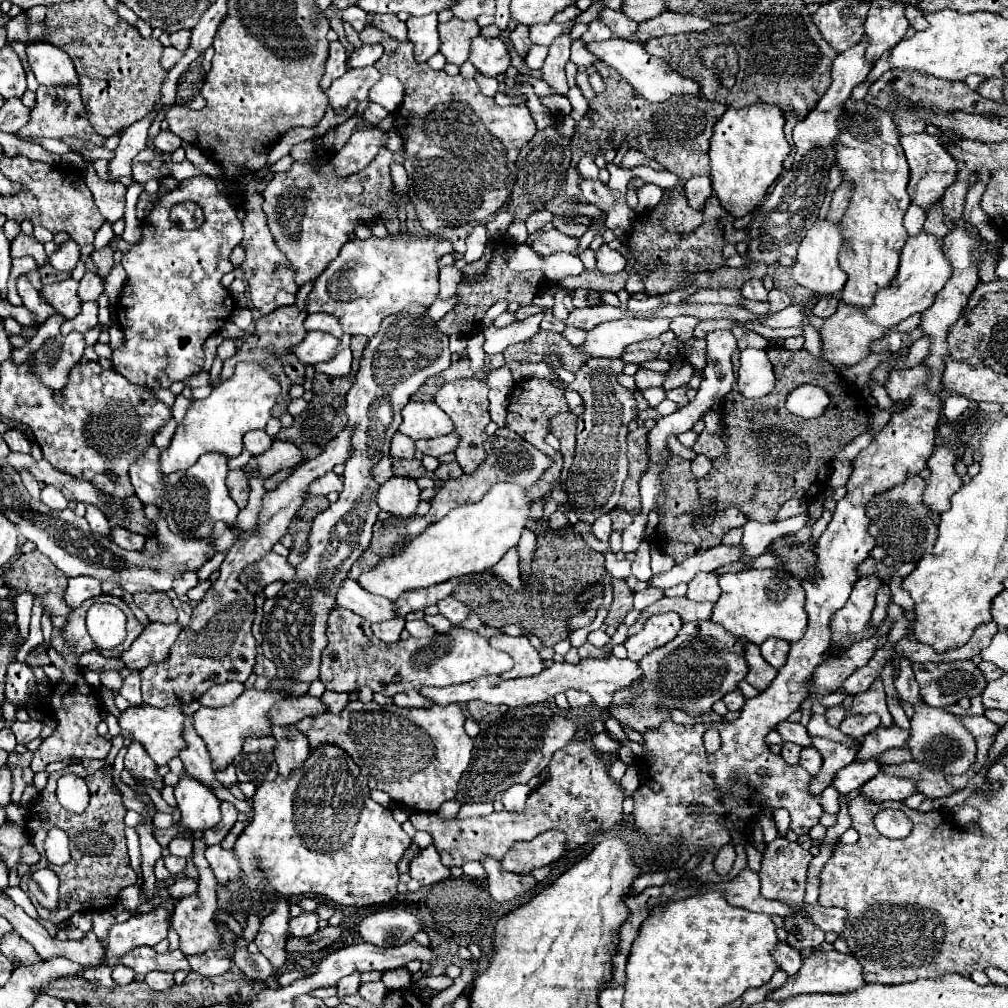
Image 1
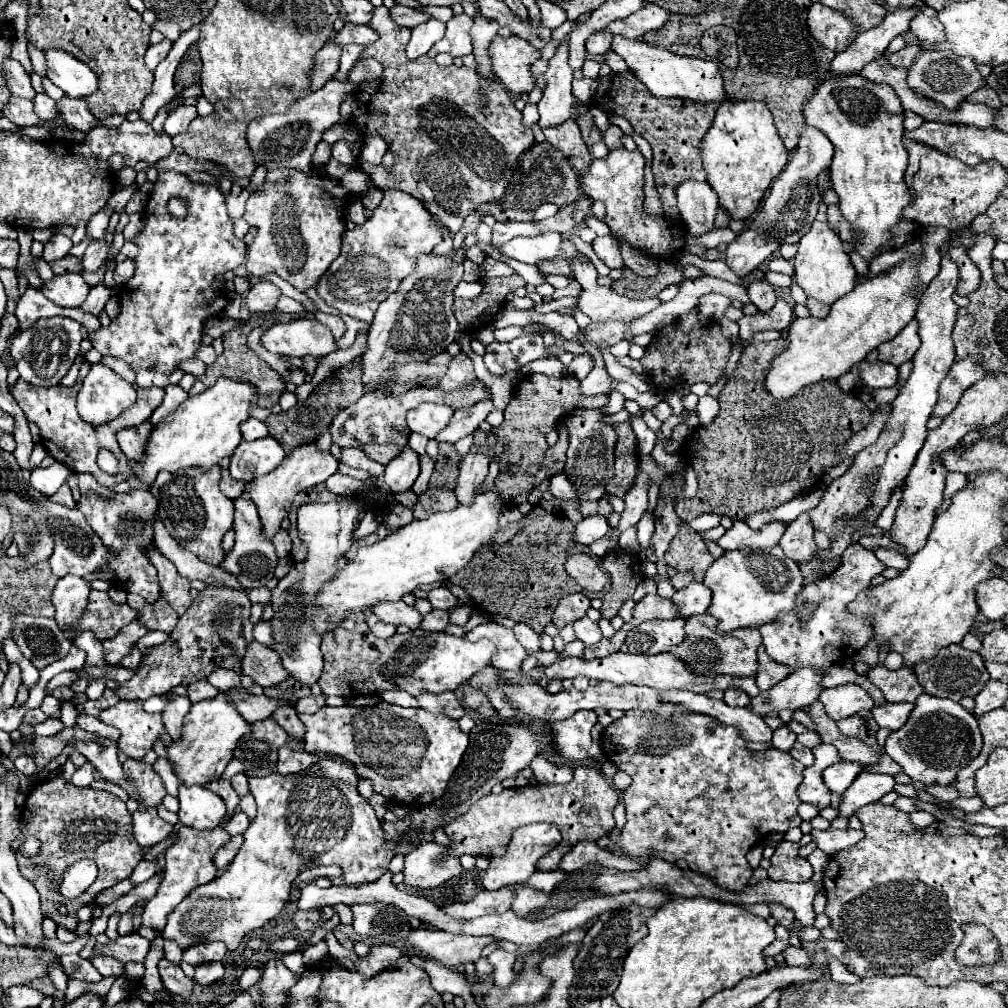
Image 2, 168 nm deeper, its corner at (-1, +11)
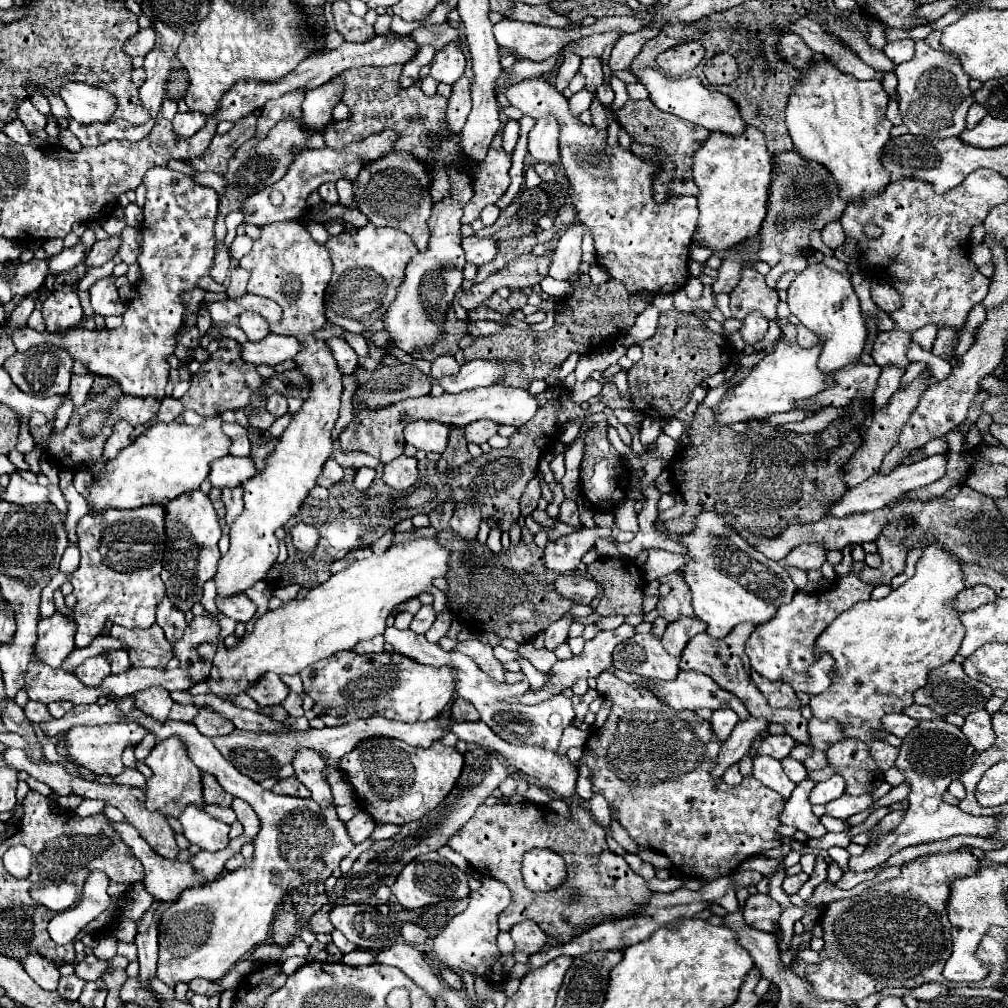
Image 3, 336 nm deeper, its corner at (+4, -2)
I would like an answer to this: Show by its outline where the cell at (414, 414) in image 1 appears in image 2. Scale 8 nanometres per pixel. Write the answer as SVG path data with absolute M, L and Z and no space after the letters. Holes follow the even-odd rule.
M424 402L408 412L408 428L426 438L434 438L452 418L454 410L450 406L440 406Z

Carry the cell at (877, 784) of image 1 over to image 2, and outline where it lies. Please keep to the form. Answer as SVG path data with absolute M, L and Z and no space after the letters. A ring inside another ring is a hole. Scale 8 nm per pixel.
M862 772L850 788L842 796L842 804L838 808L842 818L850 818L858 808L878 802L884 794L894 790L894 776L890 774L876 774L876 772Z

